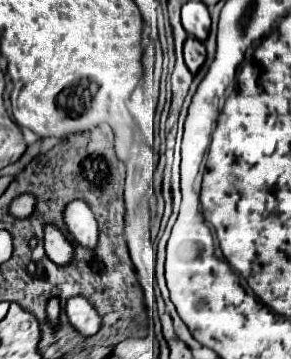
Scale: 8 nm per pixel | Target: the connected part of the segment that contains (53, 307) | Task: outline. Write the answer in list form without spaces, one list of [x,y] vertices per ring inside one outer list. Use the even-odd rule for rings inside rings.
[[[51,297],[49,303],[47,303],[47,317],[49,317],[49,323],[53,325],[55,331],[59,329],[59,311],[61,311],[59,303],[61,303],[59,297]]]

